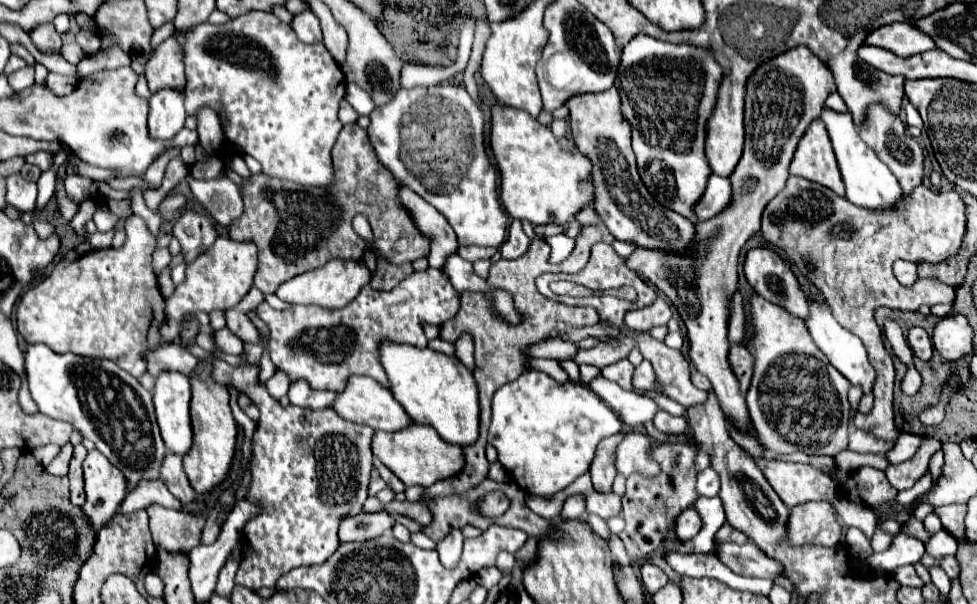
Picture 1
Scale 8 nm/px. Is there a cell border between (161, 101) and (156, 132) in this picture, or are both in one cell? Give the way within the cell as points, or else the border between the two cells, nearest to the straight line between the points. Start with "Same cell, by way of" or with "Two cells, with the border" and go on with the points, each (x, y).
Same cell, by way of (163, 117)

